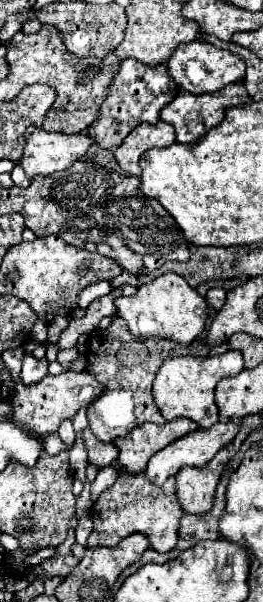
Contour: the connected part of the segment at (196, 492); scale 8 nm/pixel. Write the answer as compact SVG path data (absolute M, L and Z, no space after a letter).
M221 449L207 465L203 467L183 467L177 479L177 501L181 503L185 513L201 515L209 513L213 507L213 491L219 483L221 473L225 471L229 461L229 451Z

